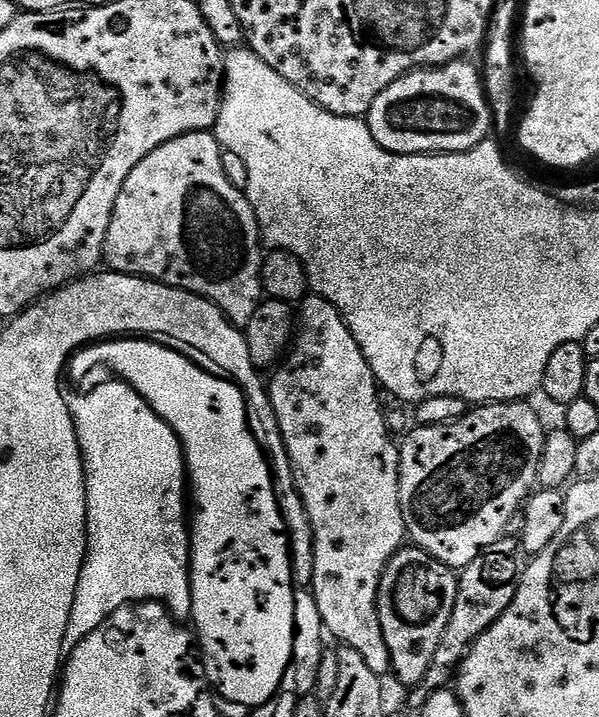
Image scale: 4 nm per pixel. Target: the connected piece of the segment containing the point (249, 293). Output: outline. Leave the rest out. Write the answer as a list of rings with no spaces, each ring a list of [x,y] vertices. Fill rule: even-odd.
[[[208,130],[188,132],[146,154],[120,191],[108,231],[106,264],[113,272],[142,276],[169,288],[183,288],[185,292],[205,296],[218,304],[233,324],[247,326],[266,296],[266,252],[260,249],[262,229],[256,210],[247,195],[227,177],[223,156],[220,141]]]

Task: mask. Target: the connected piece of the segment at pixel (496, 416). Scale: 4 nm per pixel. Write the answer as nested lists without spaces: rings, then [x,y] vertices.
[[[505,402],[502,404],[481,404],[473,407],[462,418],[449,424],[426,424],[416,426],[400,444],[400,500],[404,503],[407,516],[406,532],[411,543],[424,552],[430,553],[438,562],[453,570],[463,570],[470,562],[474,562],[483,552],[487,552],[505,535],[508,523],[517,519],[518,513],[525,507],[529,496],[533,495],[540,478],[540,464],[543,462],[546,429],[540,416],[528,402]]]

